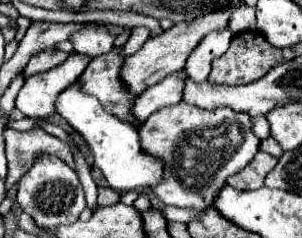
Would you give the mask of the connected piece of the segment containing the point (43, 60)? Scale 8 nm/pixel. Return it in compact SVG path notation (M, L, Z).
M43 49L41 53L35 53L31 59L29 59L29 63L27 63L27 67L25 67L25 77L31 77L31 75L35 75L35 73L43 73L43 71L47 71L47 69L53 69L53 67L57 67L57 65L61 65L65 59L69 57L69 53L65 53L65 51L59 51L59 49Z

